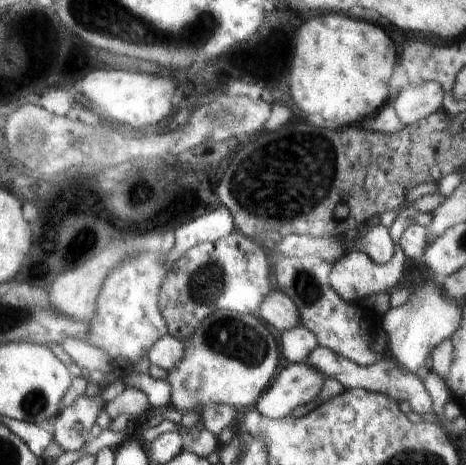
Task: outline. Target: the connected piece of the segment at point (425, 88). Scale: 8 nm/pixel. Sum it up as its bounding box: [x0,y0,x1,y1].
[391,81,444,125]

